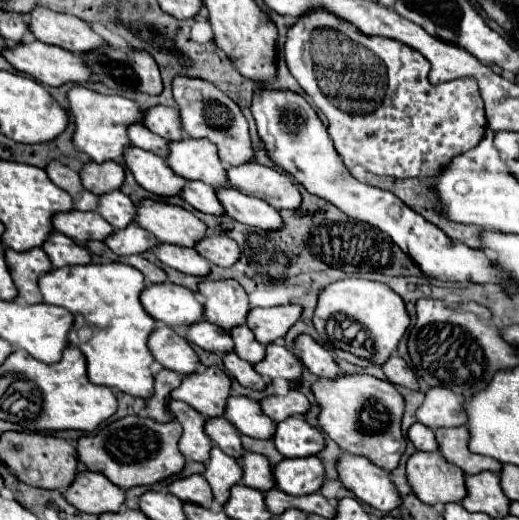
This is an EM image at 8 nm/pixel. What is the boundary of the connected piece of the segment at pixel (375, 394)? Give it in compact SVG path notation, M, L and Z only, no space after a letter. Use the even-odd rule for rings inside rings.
M342 374L342 376L334 376L334 378L318 378L316 382L312 382L312 392L320 406L320 412L318 412L320 430L324 434L328 434L344 452L364 456L388 472L398 466L400 456L406 448L402 430L400 430L400 422L402 422L402 414L404 414L404 400L402 400L400 392L394 388L394 384L390 384L388 380L378 380L370 374ZM364 408L366 408L366 426L364 426L364 418L362 418Z

